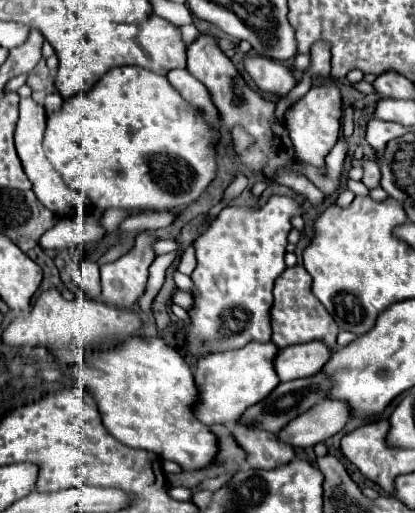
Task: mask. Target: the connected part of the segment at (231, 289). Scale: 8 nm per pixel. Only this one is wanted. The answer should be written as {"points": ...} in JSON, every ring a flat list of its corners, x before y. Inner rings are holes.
{"points":[[272,195,260,209,222,209,218,219,194,241,198,265,190,275,196,293,188,337,198,345,198,355,242,347,250,341,270,341,272,285,286,269,284,255,288,233,292,231,292,217,302,213,302,205,296,199]]}

